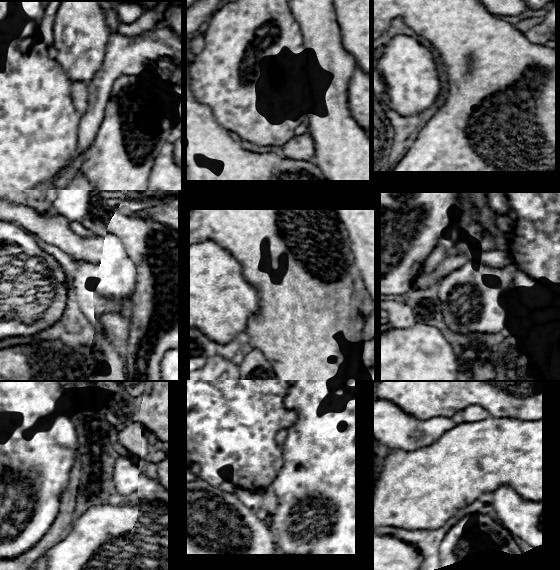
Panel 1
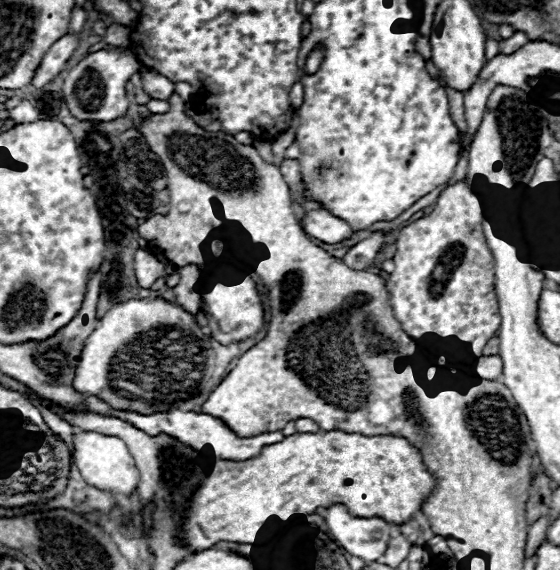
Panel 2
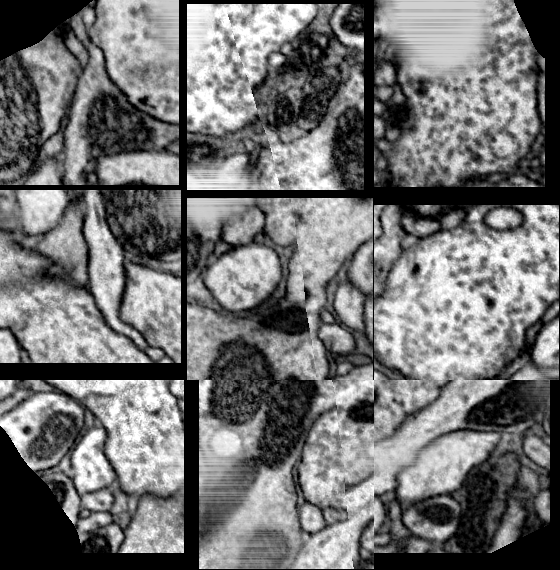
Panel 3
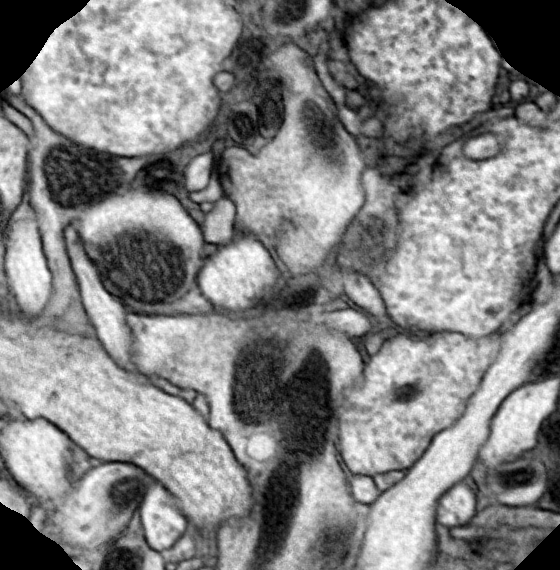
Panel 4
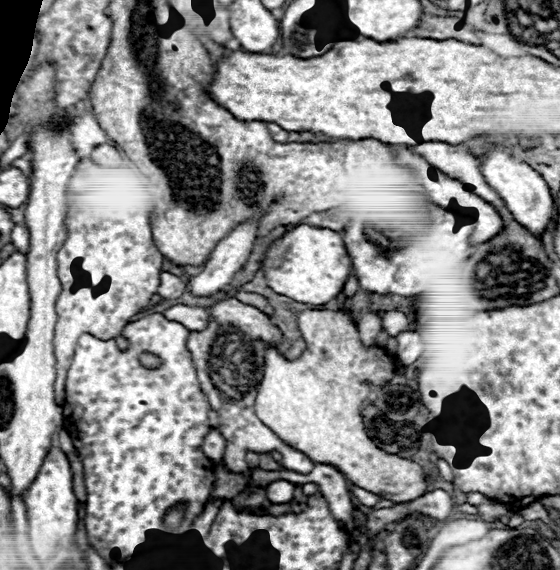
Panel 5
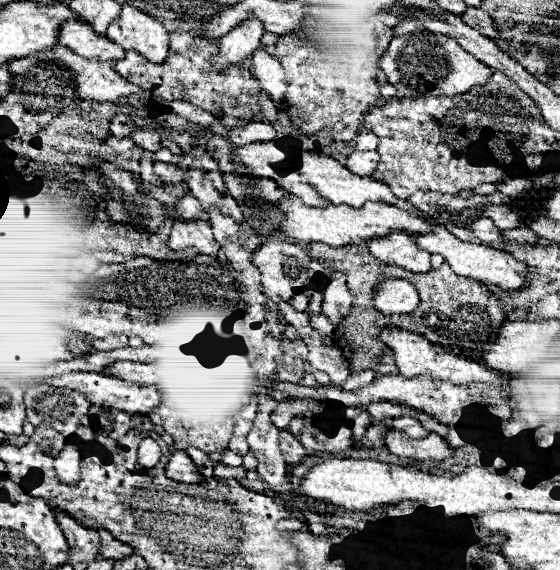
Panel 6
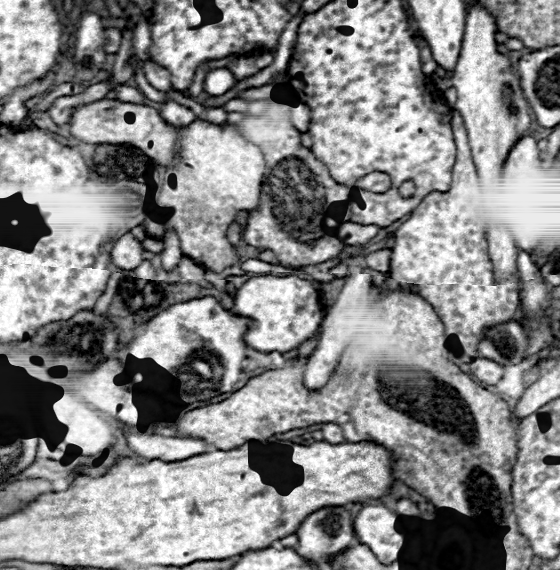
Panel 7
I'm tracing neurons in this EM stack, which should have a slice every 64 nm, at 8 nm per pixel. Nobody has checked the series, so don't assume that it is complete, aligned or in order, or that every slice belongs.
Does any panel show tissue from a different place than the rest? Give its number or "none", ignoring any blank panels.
6

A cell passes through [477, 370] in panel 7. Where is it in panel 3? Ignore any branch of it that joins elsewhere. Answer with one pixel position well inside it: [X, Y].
[311, 520]

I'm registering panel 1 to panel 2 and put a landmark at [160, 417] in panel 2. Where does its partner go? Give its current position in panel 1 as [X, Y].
[154, 211]

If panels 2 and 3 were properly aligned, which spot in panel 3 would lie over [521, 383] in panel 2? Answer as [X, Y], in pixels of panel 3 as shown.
[314, 556]

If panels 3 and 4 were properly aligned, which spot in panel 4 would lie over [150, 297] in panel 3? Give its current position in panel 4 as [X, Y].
[165, 341]

